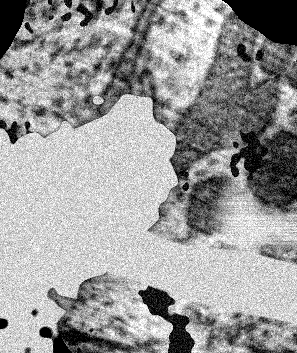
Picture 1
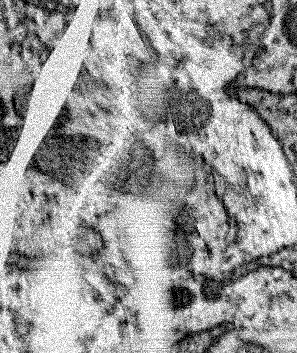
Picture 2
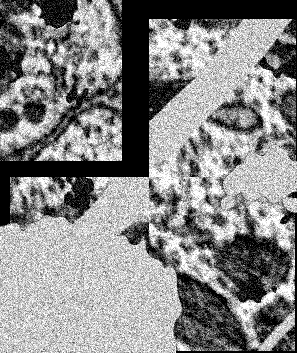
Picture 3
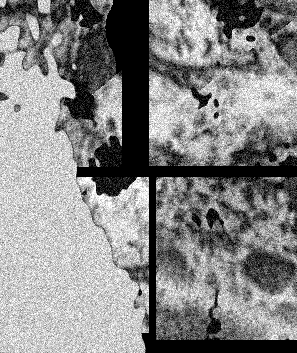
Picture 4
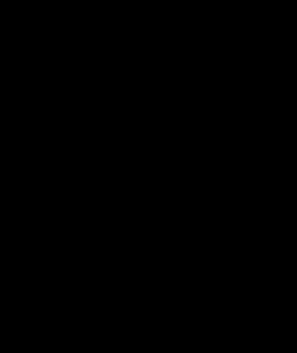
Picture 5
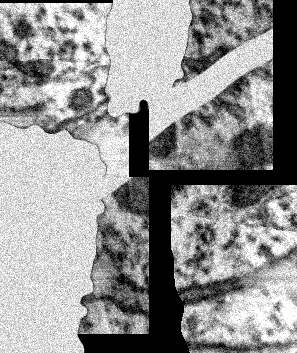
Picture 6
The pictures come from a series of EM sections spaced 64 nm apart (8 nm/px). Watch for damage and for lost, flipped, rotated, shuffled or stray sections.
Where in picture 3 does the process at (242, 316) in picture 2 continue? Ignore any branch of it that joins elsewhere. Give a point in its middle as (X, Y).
(93, 153)

